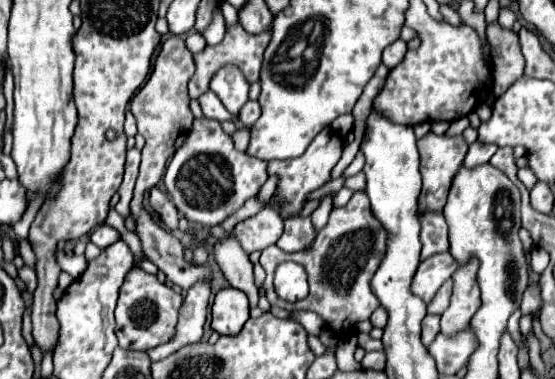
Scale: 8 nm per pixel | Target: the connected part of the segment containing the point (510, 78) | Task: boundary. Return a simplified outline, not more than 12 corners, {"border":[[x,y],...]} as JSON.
{"border":[[487,26],[493,90],[523,76],[525,56],[513,30]]}

